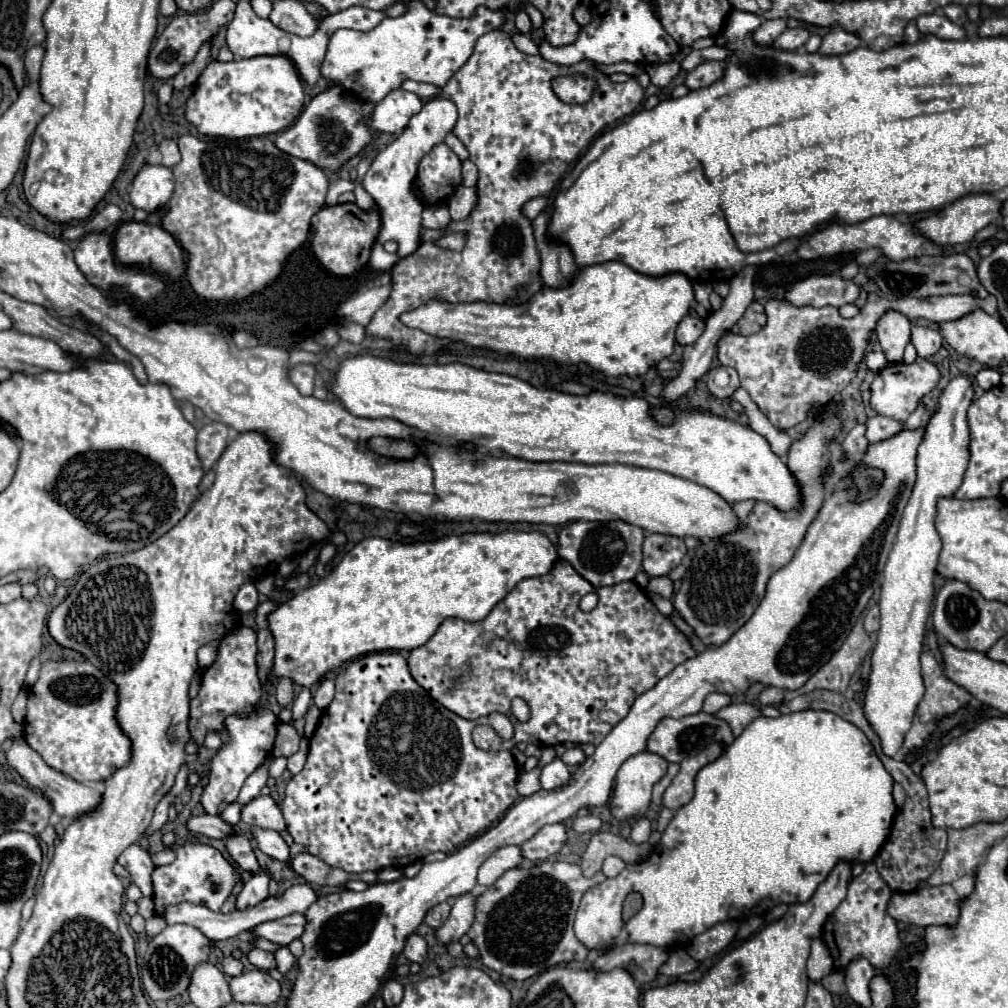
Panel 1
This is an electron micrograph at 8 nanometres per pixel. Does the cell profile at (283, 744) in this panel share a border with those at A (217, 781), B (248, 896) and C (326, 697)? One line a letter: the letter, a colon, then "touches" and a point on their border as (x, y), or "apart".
A: touches (274, 739)
B: apart
C: apart

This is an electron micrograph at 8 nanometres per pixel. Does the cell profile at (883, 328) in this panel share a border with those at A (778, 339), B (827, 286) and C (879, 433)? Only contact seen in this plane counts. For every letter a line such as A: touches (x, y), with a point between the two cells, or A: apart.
A: touches (896, 310)
B: apart
C: apart

